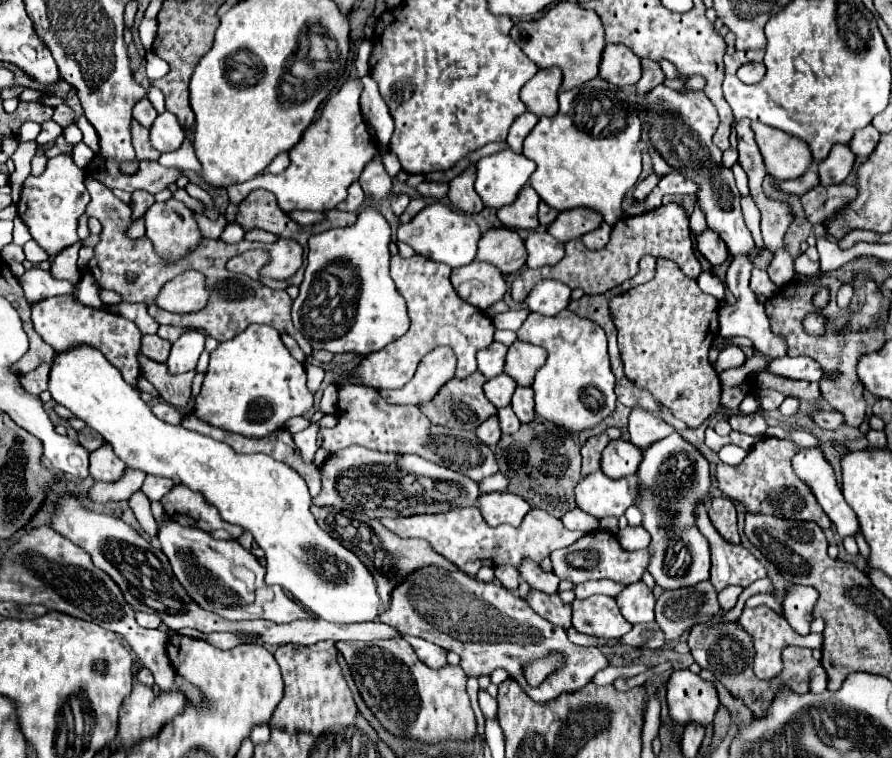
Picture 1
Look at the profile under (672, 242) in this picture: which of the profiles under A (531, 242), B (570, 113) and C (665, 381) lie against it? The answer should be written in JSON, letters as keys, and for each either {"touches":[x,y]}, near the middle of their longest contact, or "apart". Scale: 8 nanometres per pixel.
{"A":{"touches":[550,264]},"B":{"touches":[617,220]},"C":{"touches":[679,266]}}

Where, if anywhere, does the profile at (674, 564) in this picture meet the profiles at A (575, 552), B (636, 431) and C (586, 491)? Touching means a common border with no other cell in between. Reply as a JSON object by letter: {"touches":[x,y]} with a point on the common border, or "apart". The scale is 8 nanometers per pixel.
{"A":{"touches":[648,558]},"B":{"touches":[658,440]},"C":{"touches":[633,494]}}

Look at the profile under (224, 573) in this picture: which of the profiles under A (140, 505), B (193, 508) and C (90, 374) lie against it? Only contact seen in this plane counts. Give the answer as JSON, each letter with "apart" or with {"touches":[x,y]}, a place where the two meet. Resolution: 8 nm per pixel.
{"A":{"touches":[156,535]},"B":{"touches":[189,525]},"C":{"touches":[270,583]}}

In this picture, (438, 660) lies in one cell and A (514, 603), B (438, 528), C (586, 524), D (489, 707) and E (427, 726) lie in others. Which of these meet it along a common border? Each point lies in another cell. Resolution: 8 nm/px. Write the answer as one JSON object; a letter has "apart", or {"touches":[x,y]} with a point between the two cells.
{"A":{"touches":[426,640]},"B":"apart","C":"apart","D":"apart","E":{"touches":[419,658]}}

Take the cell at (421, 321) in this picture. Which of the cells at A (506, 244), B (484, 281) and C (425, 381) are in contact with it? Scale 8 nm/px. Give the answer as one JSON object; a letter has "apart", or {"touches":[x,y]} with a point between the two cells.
{"A":"apart","B":{"touches":[460,296]},"C":{"touches":[420,362]}}

